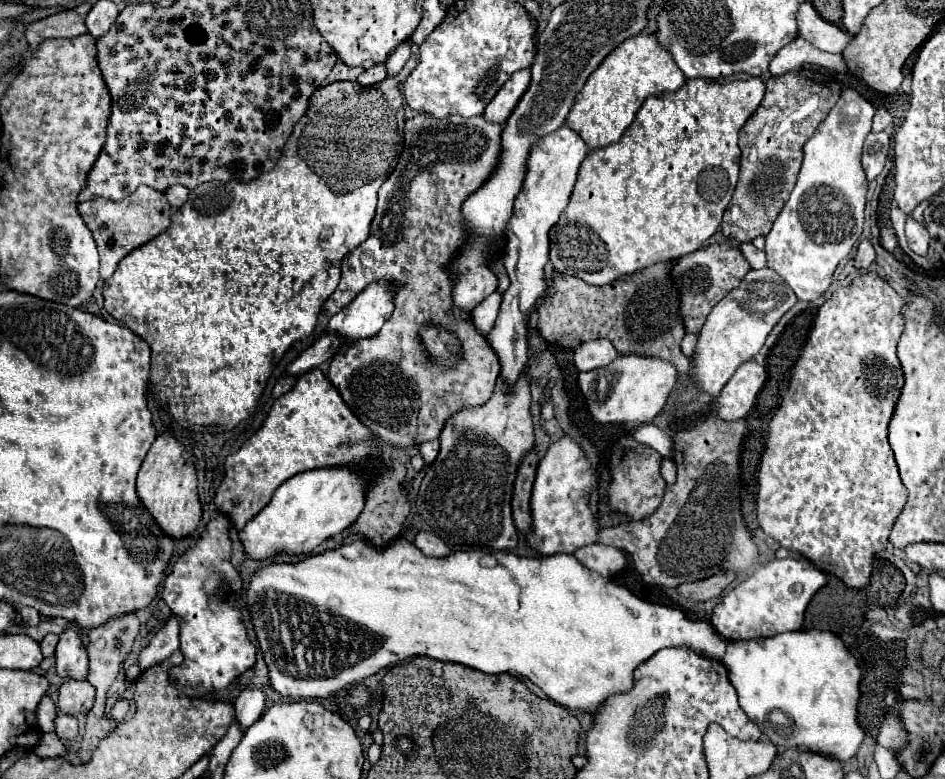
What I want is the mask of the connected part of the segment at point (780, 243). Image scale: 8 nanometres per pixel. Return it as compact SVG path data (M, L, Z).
M844 89L838 103L832 107L828 117L818 125L814 135L804 145L804 163L796 181L790 199L774 221L772 231L766 235L766 255L768 267L774 269L796 293L800 301L818 299L832 283L832 275L838 263L852 251L854 243L860 239L864 225L864 207L866 207L866 189L868 181L864 179L864 169L860 165L862 145L866 135L872 129L872 117L876 109L854 89Z

